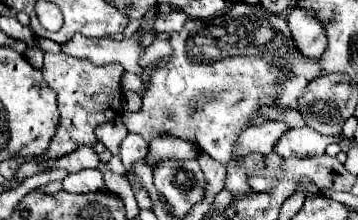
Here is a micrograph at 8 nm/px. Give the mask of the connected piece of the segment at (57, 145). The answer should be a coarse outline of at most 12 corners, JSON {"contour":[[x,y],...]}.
{"contour":[[45,52],[61,124],[43,158],[95,146],[123,110],[121,64]]}

